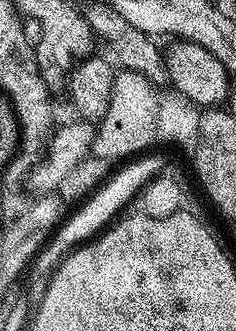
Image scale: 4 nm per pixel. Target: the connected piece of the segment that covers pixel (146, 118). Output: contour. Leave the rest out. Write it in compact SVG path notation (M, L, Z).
M119 69L115 73L107 115L96 126L93 157L103 158L106 162L121 163L153 147L150 145L155 144L158 137L157 110L160 99L158 90L159 87L144 76L140 76L140 72Z

